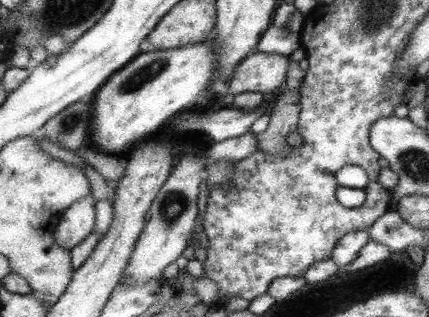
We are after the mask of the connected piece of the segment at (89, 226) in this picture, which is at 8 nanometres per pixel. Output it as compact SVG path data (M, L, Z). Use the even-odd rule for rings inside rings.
M92 192L87 197L80 198L75 204L68 206L59 215L56 225L52 230L52 237L57 246L70 250L75 244L79 244L94 227L95 199Z

